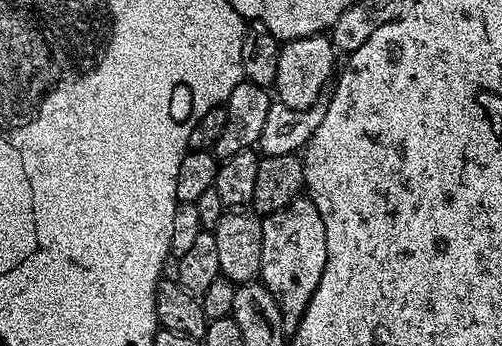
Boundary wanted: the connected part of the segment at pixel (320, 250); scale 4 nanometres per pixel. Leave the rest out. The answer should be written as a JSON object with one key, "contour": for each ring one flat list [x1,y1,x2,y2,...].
{"contour":[[301,196,286,204,286,208,267,215,260,227,260,278,283,312,285,327,295,328,306,312,310,296,314,296,318,280,322,280,322,272,326,268,326,224,322,224,322,216,318,216,318,208,314,208,310,199]]}

